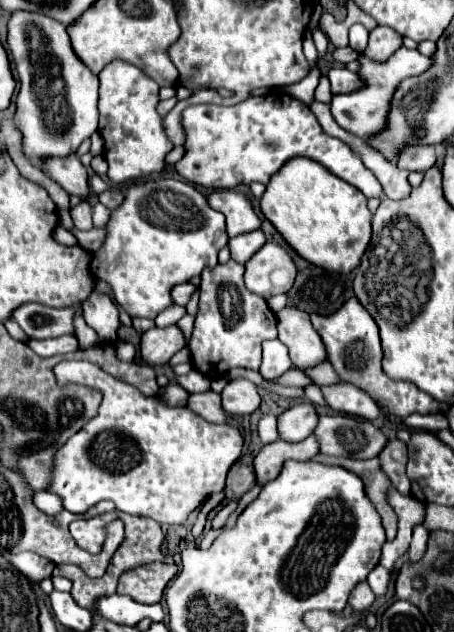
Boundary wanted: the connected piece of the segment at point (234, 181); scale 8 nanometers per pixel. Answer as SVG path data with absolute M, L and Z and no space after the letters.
M283 91L249 97L233 107L193 105L183 113L183 127L187 133L187 153L175 169L189 183L209 189L233 189L237 185L251 185L253 181L267 185L285 161L301 155L321 163L333 175L351 183L367 197L385 199L381 183L361 163L359 155L353 155L353 151L349 151L349 147L345 147L339 139L325 135L317 117L309 111L309 105Z

